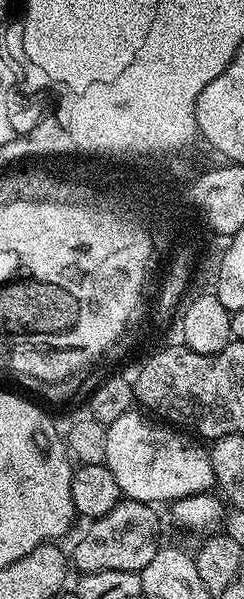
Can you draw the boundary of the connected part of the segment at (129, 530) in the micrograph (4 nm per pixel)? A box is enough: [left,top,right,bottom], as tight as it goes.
[70,499,160,574]

